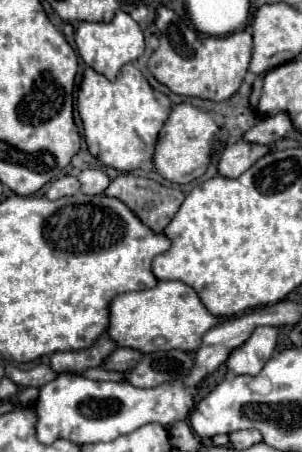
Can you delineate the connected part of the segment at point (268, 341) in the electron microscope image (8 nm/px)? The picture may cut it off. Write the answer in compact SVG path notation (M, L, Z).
M257 327L249 341L229 355L227 367L237 375L257 375L265 361L271 359L277 347L277 335L275 327Z

